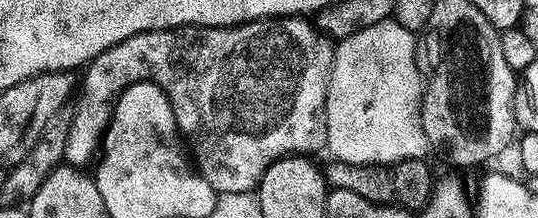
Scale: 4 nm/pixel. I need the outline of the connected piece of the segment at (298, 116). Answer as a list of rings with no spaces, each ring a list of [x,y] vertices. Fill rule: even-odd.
[[[183,25],[177,29],[155,29],[122,39],[122,43],[99,53],[83,70],[84,86],[81,89],[79,86],[75,98],[76,109],[71,110],[72,122],[68,128],[64,161],[73,167],[84,167],[88,160],[91,162],[97,156],[117,97],[127,85],[139,81],[153,81],[167,95],[181,138],[186,142],[199,172],[217,190],[251,193],[275,161],[293,155],[312,155],[315,149],[323,150],[326,145],[324,119],[308,119],[306,113],[310,111],[288,111],[296,85],[296,53],[288,39],[282,35],[272,35],[272,31],[270,39],[262,37],[256,33],[262,29],[244,29],[244,37],[238,37],[236,31],[228,31],[230,25]],[[254,37],[264,41],[268,39],[268,43],[260,43],[256,47],[248,45]]]

